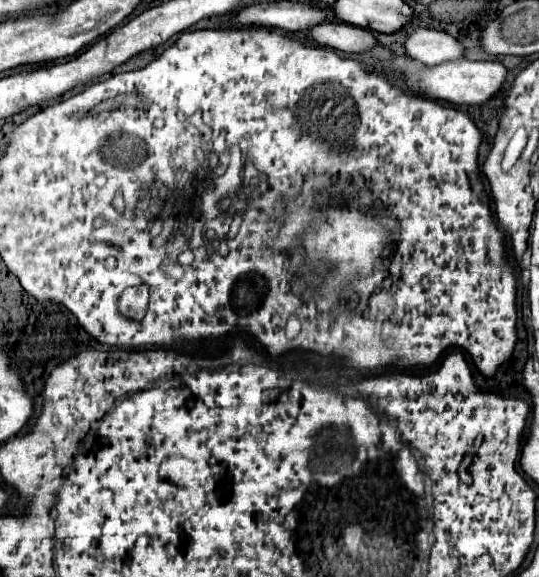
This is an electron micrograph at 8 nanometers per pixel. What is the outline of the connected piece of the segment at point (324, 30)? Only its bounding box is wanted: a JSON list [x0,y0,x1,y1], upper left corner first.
[307,23,379,53]

